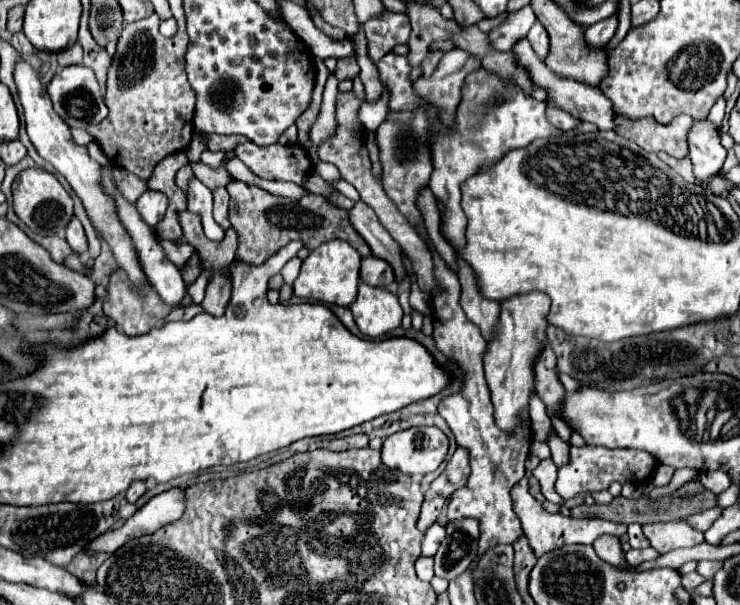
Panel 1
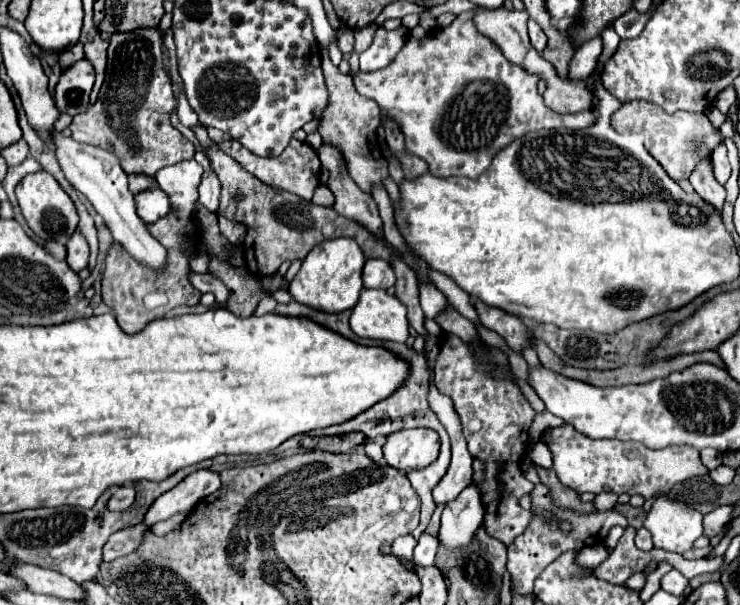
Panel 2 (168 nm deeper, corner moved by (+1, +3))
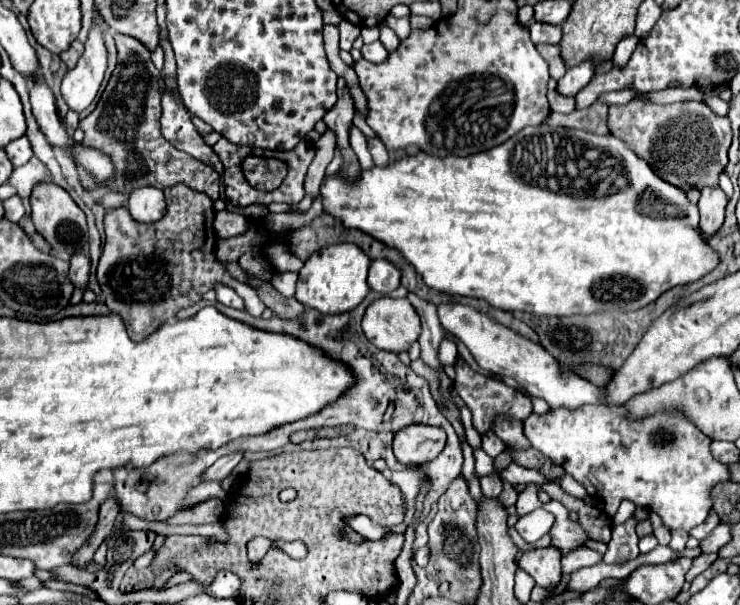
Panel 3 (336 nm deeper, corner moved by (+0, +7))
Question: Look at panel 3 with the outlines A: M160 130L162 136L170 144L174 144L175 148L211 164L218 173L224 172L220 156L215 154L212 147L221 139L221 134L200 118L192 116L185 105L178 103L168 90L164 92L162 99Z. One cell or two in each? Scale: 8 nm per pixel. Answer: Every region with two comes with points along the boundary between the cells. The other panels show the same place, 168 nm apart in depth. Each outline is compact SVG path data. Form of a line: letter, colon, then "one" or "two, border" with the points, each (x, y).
A: two, border (192, 116), (192, 124), (202, 138), (211, 146)

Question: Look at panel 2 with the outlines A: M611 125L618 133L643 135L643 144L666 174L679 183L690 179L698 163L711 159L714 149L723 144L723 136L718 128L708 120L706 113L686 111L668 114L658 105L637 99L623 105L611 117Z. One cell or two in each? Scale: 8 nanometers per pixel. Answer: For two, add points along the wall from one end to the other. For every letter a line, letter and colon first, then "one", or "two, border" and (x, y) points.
A: one

